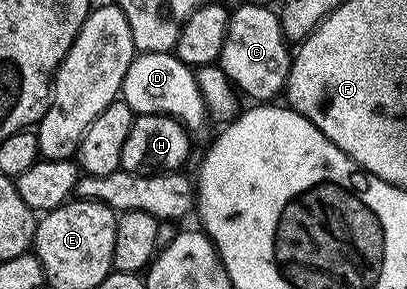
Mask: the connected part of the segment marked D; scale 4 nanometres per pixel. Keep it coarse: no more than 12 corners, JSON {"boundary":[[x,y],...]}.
{"boundary":[[176,53],[138,54],[121,98],[196,132],[211,111]]}

